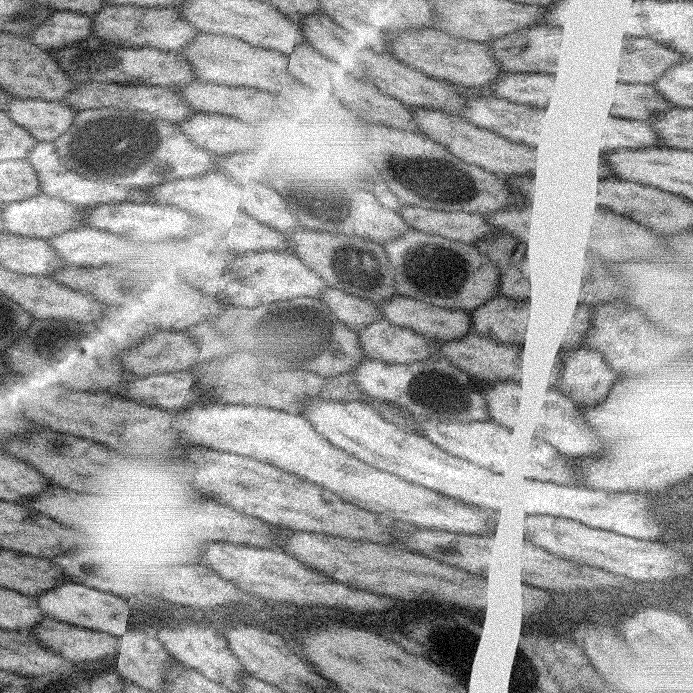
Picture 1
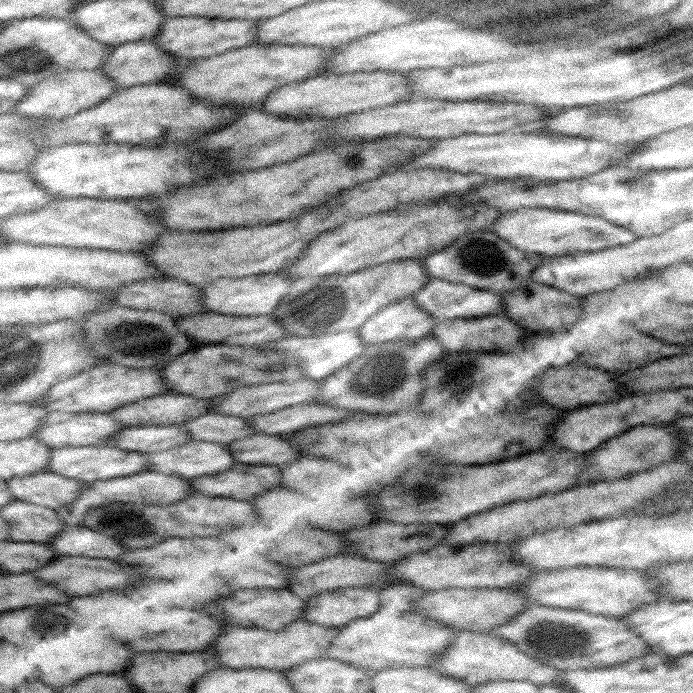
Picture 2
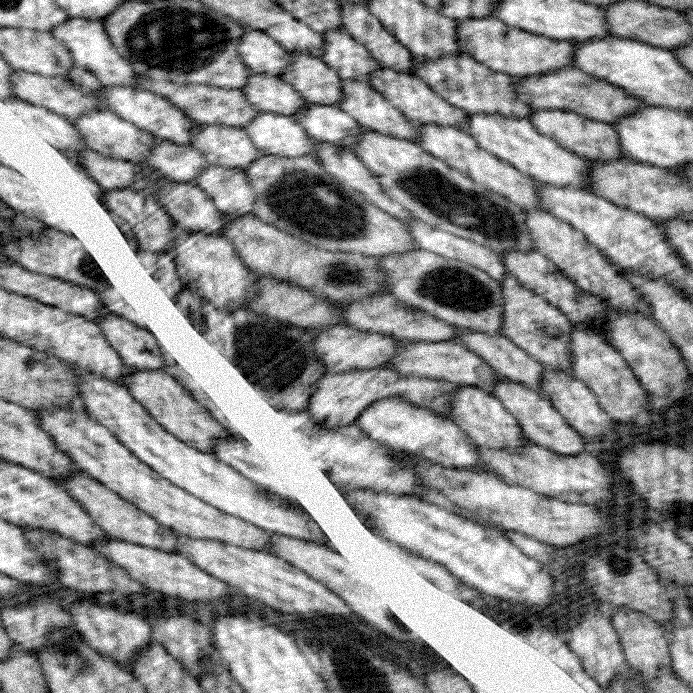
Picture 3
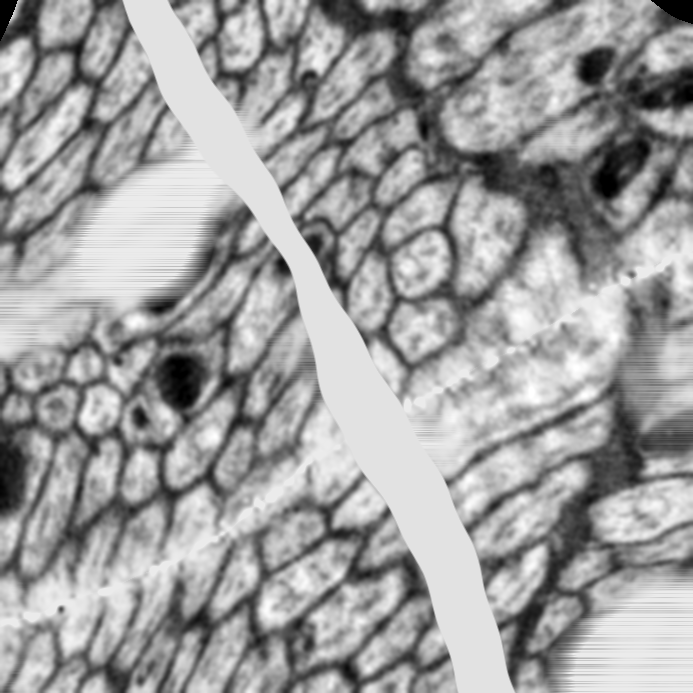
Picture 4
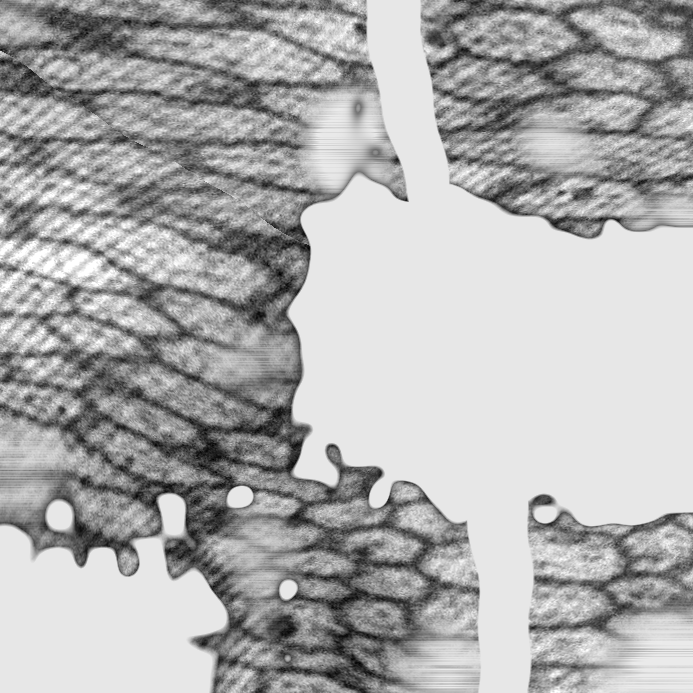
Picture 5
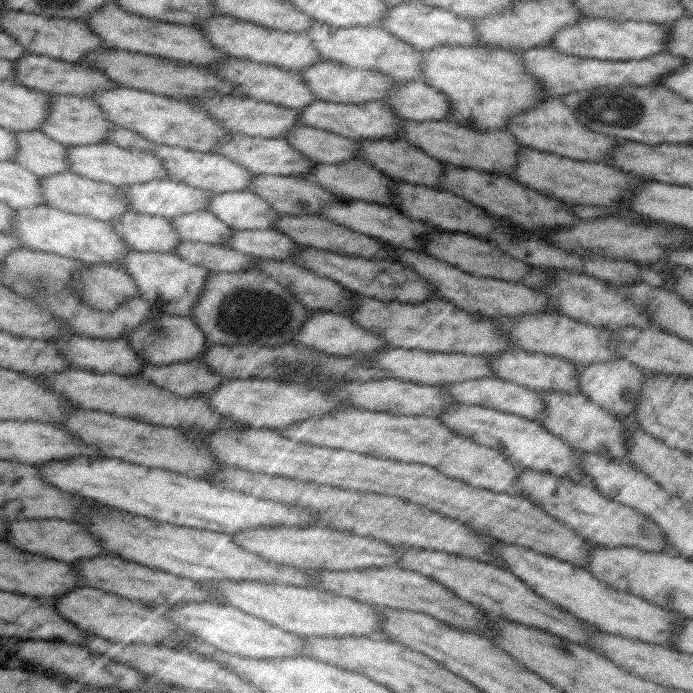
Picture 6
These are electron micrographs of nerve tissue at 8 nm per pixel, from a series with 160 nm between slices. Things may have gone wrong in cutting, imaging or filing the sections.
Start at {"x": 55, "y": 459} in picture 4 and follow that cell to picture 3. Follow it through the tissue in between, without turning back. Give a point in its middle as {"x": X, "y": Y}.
{"x": 211, "y": 106}

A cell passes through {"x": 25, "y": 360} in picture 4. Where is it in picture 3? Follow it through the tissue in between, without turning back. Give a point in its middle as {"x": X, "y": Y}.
{"x": 316, "y": 80}

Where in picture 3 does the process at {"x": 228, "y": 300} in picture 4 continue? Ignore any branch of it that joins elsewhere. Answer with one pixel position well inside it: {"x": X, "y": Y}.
{"x": 445, "y": 245}

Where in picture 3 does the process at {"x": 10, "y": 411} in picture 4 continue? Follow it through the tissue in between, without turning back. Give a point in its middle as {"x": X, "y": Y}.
{"x": 262, "y": 53}

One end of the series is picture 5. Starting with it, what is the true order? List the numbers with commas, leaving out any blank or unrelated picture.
5, 6, 2, 1, 3, 4

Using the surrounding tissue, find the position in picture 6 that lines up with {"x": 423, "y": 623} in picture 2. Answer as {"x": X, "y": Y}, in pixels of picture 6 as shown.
{"x": 465, "y": 89}

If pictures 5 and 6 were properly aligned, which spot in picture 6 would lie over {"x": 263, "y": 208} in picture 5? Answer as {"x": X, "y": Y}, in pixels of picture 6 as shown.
{"x": 364, "y": 482}

